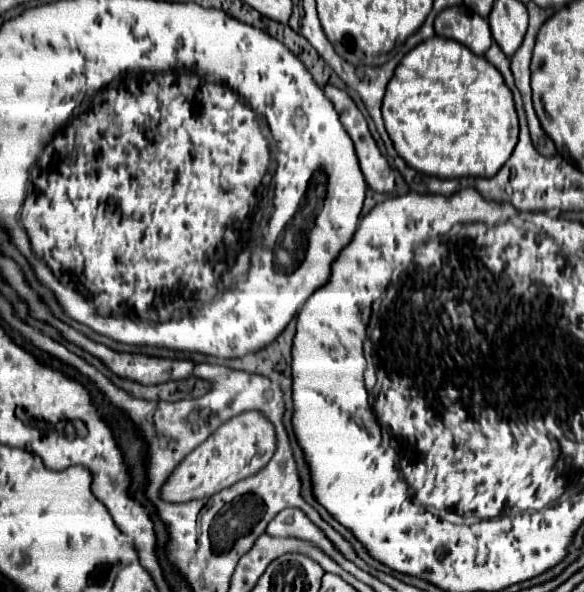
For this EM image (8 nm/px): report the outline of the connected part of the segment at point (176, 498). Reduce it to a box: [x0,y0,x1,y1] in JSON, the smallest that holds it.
[161,412,277,502]

